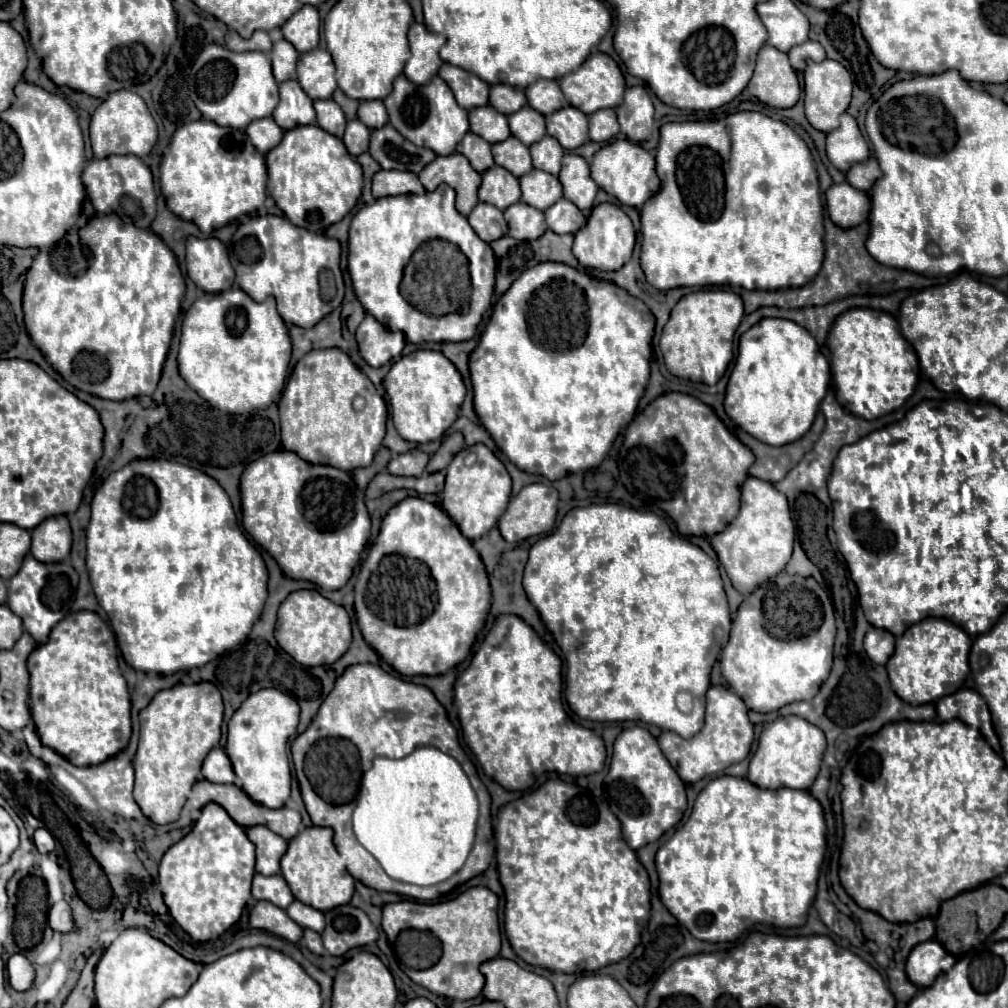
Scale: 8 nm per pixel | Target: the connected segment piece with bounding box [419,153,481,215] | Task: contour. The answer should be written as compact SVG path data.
M453 153L447 157L437 157L425 171L419 173L419 179L427 191L435 191L441 183L447 183L457 191L457 211L469 215L477 205L477 189L481 185L481 175L469 165L465 155Z

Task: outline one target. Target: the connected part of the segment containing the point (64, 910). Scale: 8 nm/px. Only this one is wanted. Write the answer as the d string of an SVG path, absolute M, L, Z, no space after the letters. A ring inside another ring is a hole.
M57 901L49 909L49 925L55 931L71 931L73 929L73 917L71 917L71 907L67 901Z

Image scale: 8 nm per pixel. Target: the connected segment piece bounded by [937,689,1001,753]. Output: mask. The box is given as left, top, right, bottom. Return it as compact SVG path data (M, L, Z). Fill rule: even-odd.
M959 689L953 695L941 697L937 701L937 721L961 719L969 727L974 727L985 737L996 752L1001 752L1000 741L994 731L990 711L985 699L973 689Z

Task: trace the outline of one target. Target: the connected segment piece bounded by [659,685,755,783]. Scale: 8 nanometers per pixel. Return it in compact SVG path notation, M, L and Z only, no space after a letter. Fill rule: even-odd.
M711 685L705 695L707 707L705 707L705 725L703 729L691 737L683 739L673 731L663 731L659 735L659 745L665 757L669 759L671 767L679 773L679 777L685 783L695 783L705 775L721 773L733 763L743 761L749 755L751 743L753 743L753 725L747 717L747 705L741 701L741 697L723 687L723 685Z

